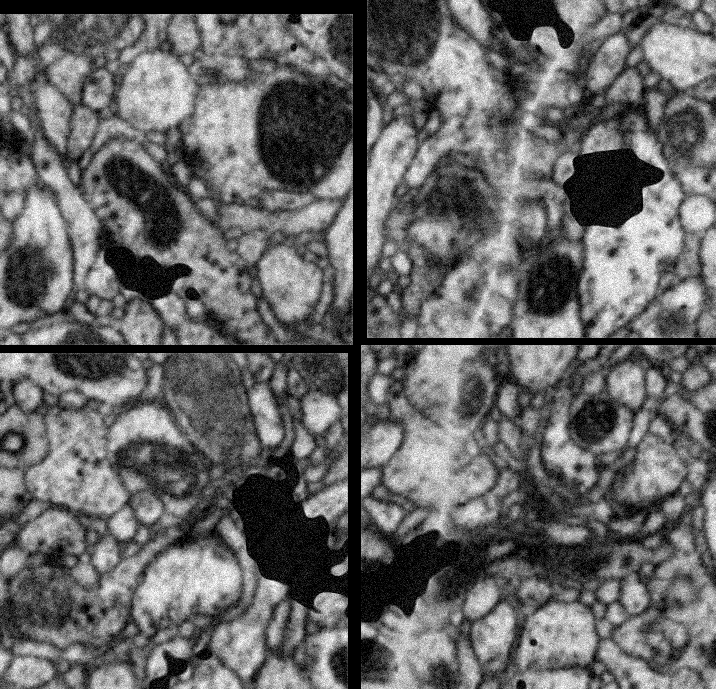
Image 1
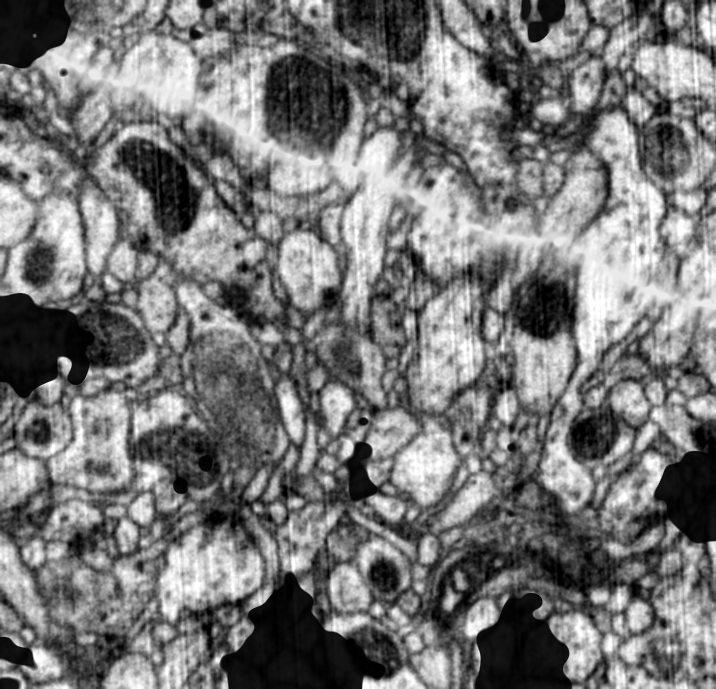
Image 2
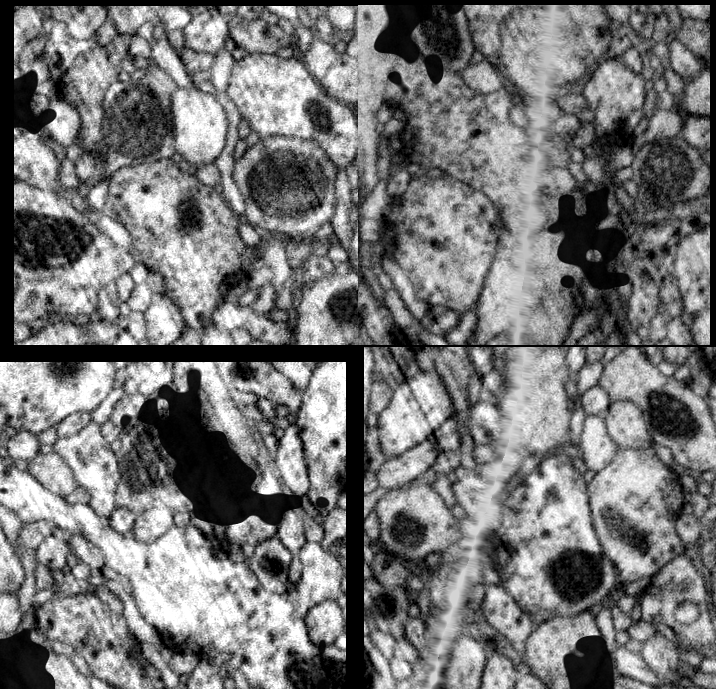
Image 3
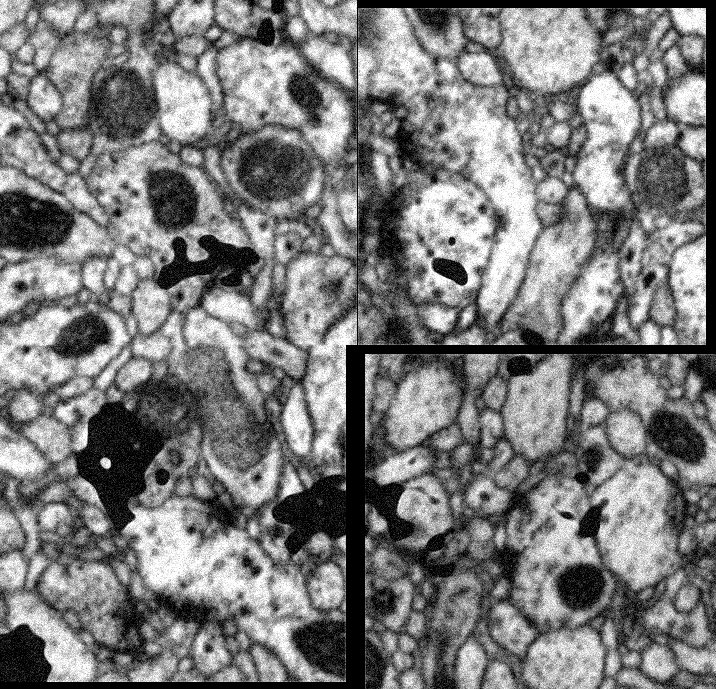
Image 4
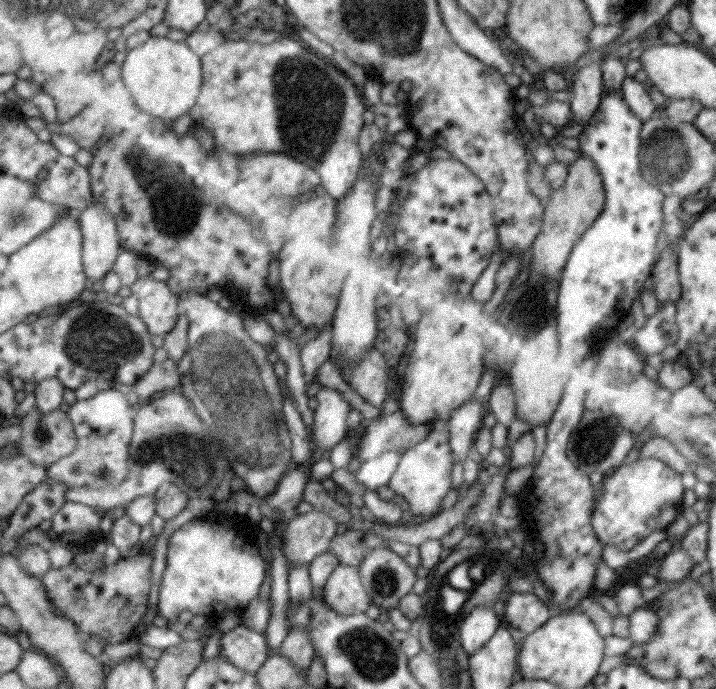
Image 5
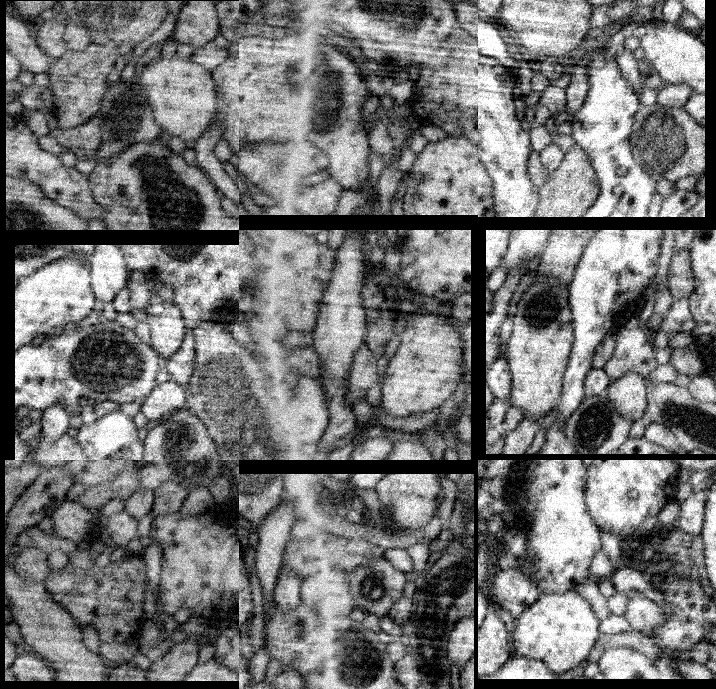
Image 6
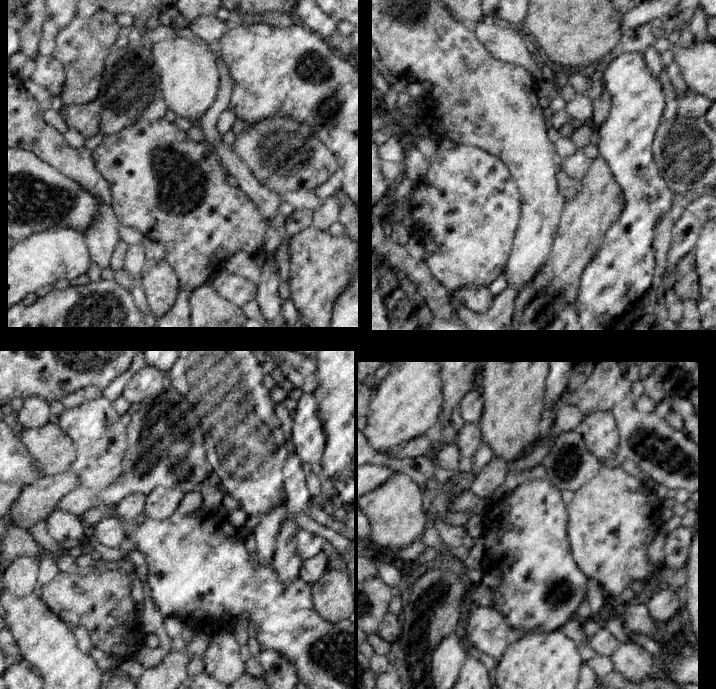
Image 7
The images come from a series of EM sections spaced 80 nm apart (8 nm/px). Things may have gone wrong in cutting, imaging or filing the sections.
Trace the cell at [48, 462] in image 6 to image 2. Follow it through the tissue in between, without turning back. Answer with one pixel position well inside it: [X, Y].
[43, 432]

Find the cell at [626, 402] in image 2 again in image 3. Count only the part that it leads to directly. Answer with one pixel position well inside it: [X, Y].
[625, 420]

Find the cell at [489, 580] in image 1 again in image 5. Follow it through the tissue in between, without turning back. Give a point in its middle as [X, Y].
[482, 624]

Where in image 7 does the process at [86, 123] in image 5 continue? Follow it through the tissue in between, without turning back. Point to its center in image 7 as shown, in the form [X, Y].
[86, 119]

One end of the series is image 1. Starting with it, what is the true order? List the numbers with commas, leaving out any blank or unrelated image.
1, 2, 5, 6, 7, 4, 3

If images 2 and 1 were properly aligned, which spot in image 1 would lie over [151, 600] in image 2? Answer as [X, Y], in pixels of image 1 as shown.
[130, 614]

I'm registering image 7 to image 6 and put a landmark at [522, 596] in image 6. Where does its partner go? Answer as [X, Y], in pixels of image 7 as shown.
[504, 632]

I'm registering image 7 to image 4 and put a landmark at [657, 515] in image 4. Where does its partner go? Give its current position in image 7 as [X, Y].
[632, 523]

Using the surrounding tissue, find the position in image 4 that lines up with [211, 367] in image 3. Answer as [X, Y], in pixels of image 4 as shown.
[224, 342]

